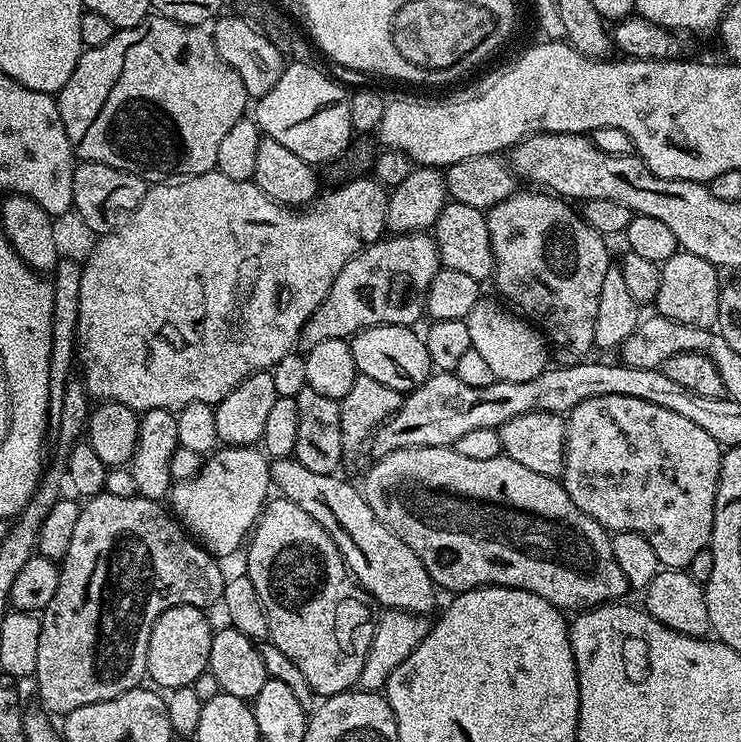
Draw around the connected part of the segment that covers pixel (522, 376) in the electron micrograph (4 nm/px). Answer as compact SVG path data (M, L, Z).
M481 298L474 310L470 310L467 321L472 348L483 355L497 380L526 382L530 378L538 378L538 374L542 374L550 364L549 345L544 333L529 323L523 315L517 314L499 299L496 300Z

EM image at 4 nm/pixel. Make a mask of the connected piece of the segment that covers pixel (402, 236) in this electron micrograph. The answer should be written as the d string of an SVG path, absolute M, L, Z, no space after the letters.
M401 232L399 234L388 234L379 240L375 240L374 243L368 245L354 256L350 262L346 262L346 266L342 266L342 270L338 274L338 278L334 278L334 286L330 286L330 290L326 294L326 298L322 302L322 306L318 306L318 310L313 316L306 322L306 326L300 331L300 339L298 341L298 348L301 353L308 353L310 350L314 350L314 346L318 346L318 342L326 342L327 340L343 340L345 338L351 338L356 335L357 332L362 331L363 328L369 328L375 324L406 324L409 326L415 325L416 319L421 315L425 315L426 309L424 307L424 298L428 294L428 287L430 282L434 278L434 274L439 272L442 265L440 262L440 255L436 249L435 239L428 232Z

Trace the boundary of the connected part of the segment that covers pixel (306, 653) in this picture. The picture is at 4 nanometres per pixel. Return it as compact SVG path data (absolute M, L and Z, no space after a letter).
M272 498L264 505L263 512L260 513L260 517L254 525L254 531L246 544L247 550L248 568L246 568L246 575L250 578L250 582L254 582L254 590L258 590L258 598L262 598L262 606L268 615L268 636L271 643L276 644L278 650L282 650L282 654L287 654L298 666L298 670L302 670L302 674L306 674L306 680L310 682L312 691L317 697L327 698L336 696L340 692L355 689L362 674L362 666L366 662L366 654L372 649L372 639L376 633L378 616L375 611L372 613L372 608L374 609L372 597L357 582L355 576L348 571L348 563L344 561L344 555L338 550L335 538L318 521L310 518L310 514L306 514L306 510L302 510L302 506L283 498Z

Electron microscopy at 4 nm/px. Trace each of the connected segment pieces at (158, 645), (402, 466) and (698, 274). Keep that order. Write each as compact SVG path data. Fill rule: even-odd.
M179 604L173 608L167 608L161 616L156 619L150 630L150 642L148 643L148 671L147 675L152 676L151 683L164 690L173 690L186 685L195 685L200 675L208 672L208 659L210 658L210 646L214 635L214 627L207 620L205 609L195 608L189 604Z
M452 446L394 450L382 459L375 461L371 466L373 468L365 474L364 484L362 483L362 491L370 510L374 510L376 517L394 534L398 534L398 538L402 538L402 542L406 542L406 546L410 546L410 550L414 550L414 554L418 554L418 558L424 563L430 574L432 583L441 589L449 588L449 593L459 594L469 592L472 588L489 586L525 588L527 592L533 592L546 598L546 602L550 602L561 610L569 610L568 608L587 610L598 604L619 601L621 598L627 597L624 595L629 595L628 579L626 574L622 574L622 569L618 566L617 559L614 558L612 536L608 529L602 527L598 522L594 522L594 518L590 518L590 514L586 514L582 510L578 510L578 506L574 506L574 498L570 498L570 494L566 494L564 485L559 479L534 474L534 470L522 466L522 462L514 462L509 456L503 454L485 459L465 458L462 454L458 454L455 447Z
M683 250L676 251L667 262L660 265L655 311L674 322L715 329L718 318L718 298L722 287L719 274L721 275L717 265L706 262L706 258L698 258L698 254L690 254Z

